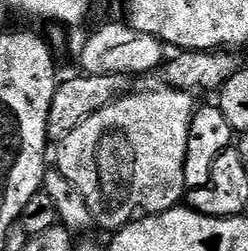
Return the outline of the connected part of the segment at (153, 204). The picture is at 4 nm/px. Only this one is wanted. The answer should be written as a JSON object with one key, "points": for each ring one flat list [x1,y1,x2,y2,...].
{"points":[[167,85,159,86,154,88,153,91,140,91,137,95,121,94,115,101,107,103,105,107,98,109,93,115,87,115,69,135,64,136,63,139,55,144,55,170,60,171,62,177,66,177,66,181,70,181,70,185,74,185,74,189,78,189,78,193,82,193,82,197,86,197,86,205,90,205,90,213,95,226,97,228,99,226,105,227,108,233,119,231,127,223,131,223,132,220,139,219,143,215,161,215,163,211,168,211,177,206,185,198,184,166,186,165,186,149,188,148,188,138,190,137,192,116,196,113,198,103,197,100,192,100,195,98,187,91,180,91,177,87,169,87]]}

